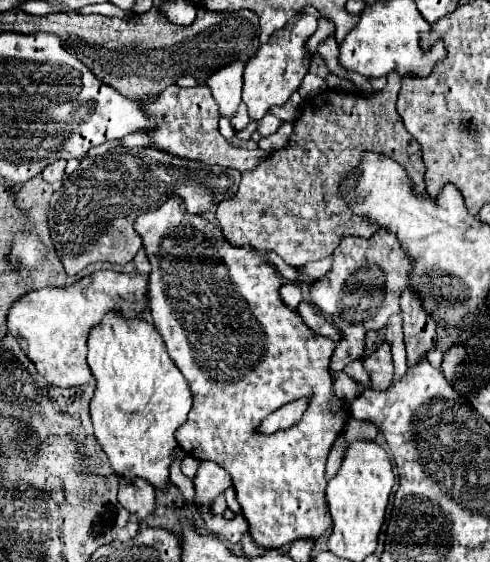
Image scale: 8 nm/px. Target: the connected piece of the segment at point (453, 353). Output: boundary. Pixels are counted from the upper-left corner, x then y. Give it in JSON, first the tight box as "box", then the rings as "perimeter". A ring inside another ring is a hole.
{"box":[441,346,465,382],"perimeter":[[[451,346],[451,348],[447,350],[441,370],[443,370],[443,374],[445,374],[445,378],[447,378],[449,382],[455,380],[457,366],[463,364],[463,360],[465,360],[465,348],[463,348],[463,346]]]}

